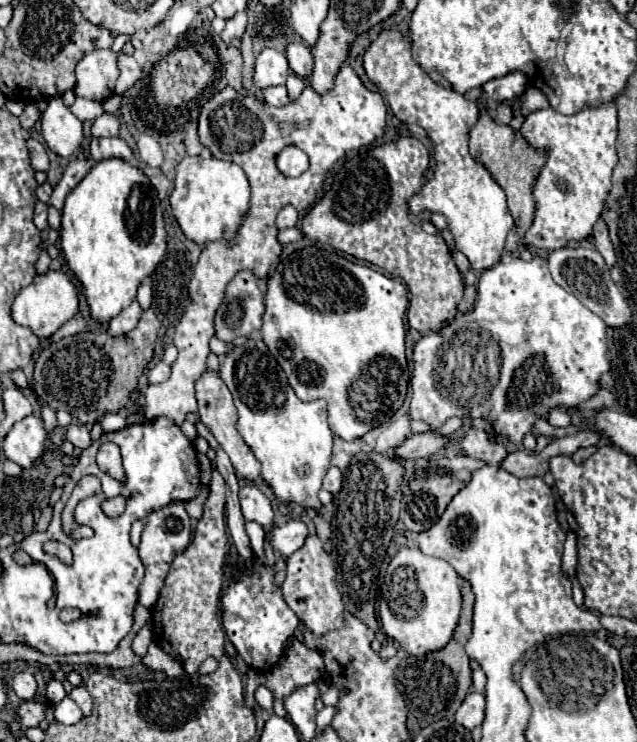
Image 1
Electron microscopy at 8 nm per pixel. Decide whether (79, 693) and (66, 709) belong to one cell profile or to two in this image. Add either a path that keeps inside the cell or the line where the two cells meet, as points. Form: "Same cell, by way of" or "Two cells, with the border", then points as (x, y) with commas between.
Two cells, with the border (68, 695), (69, 698), (72, 698), (77, 703), (77, 706), (79, 706), (79, 708), (81, 709), (81, 712), (83, 713), (84, 717)

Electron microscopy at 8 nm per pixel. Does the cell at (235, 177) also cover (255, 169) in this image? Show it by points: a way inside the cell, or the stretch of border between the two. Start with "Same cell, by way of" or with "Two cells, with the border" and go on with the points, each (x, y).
Two cells, with the border (239, 232), (239, 228), (242, 228), (243, 222), (250, 212), (251, 183), (243, 168), (238, 164), (219, 160), (209, 155)

